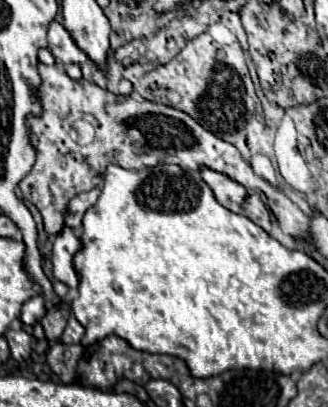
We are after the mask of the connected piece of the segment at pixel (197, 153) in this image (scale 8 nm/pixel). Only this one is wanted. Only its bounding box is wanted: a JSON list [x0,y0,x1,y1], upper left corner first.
[18,62,310,238]

